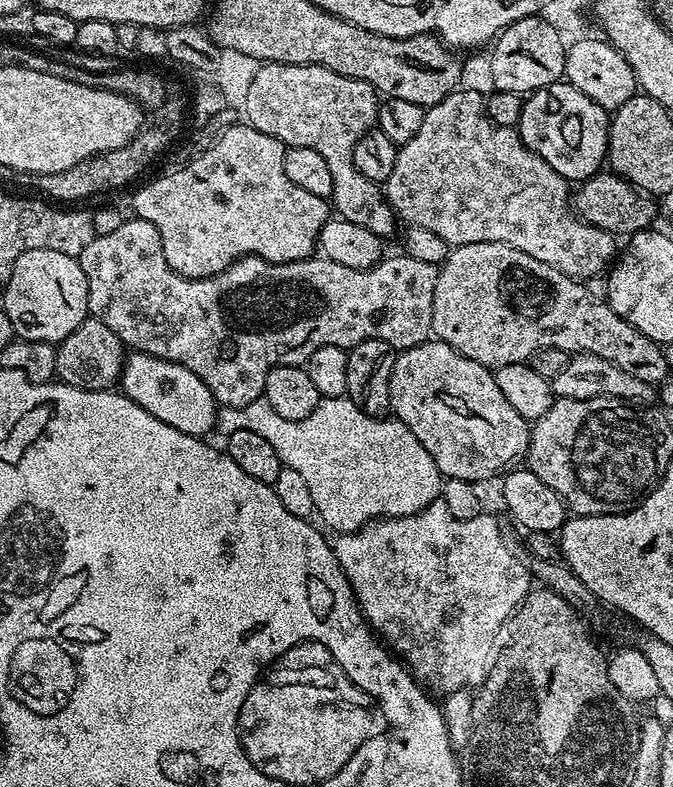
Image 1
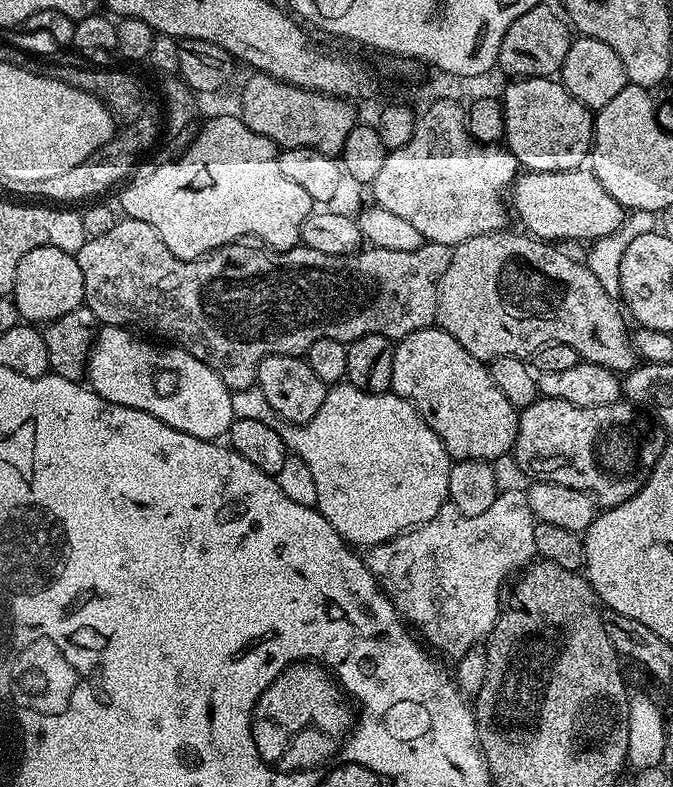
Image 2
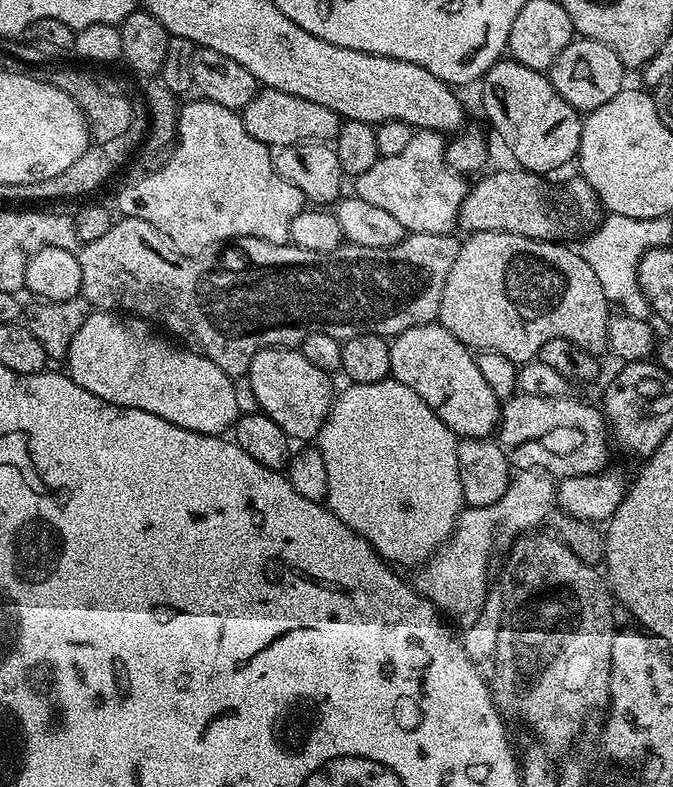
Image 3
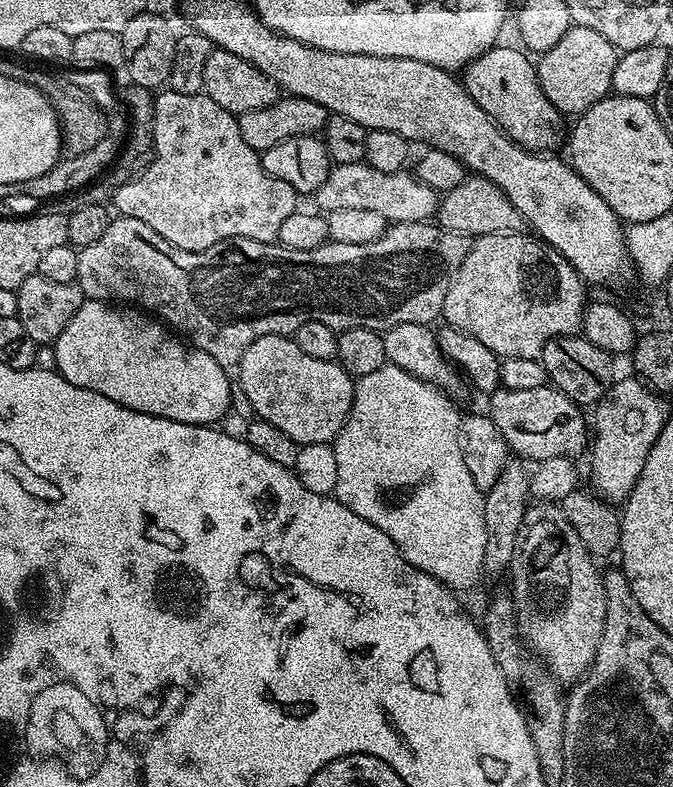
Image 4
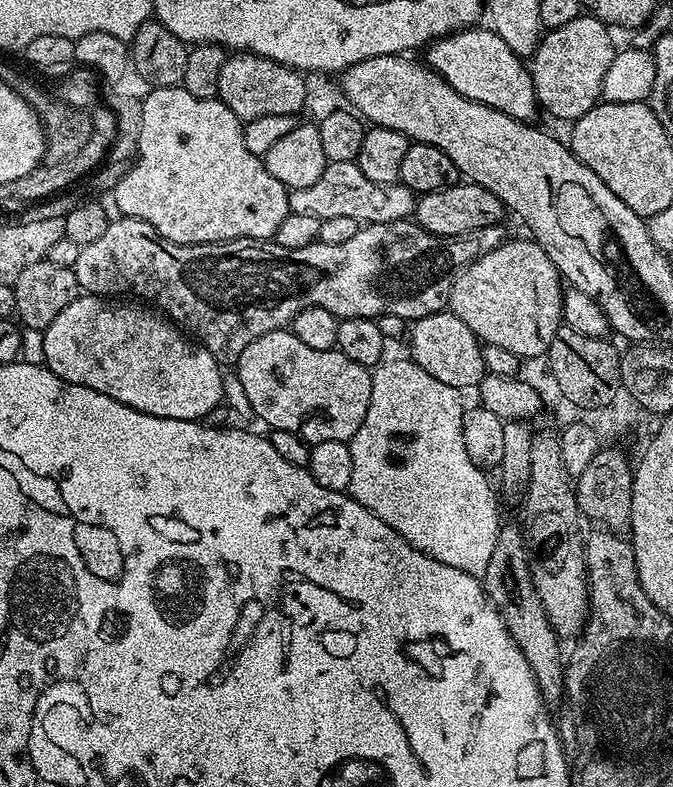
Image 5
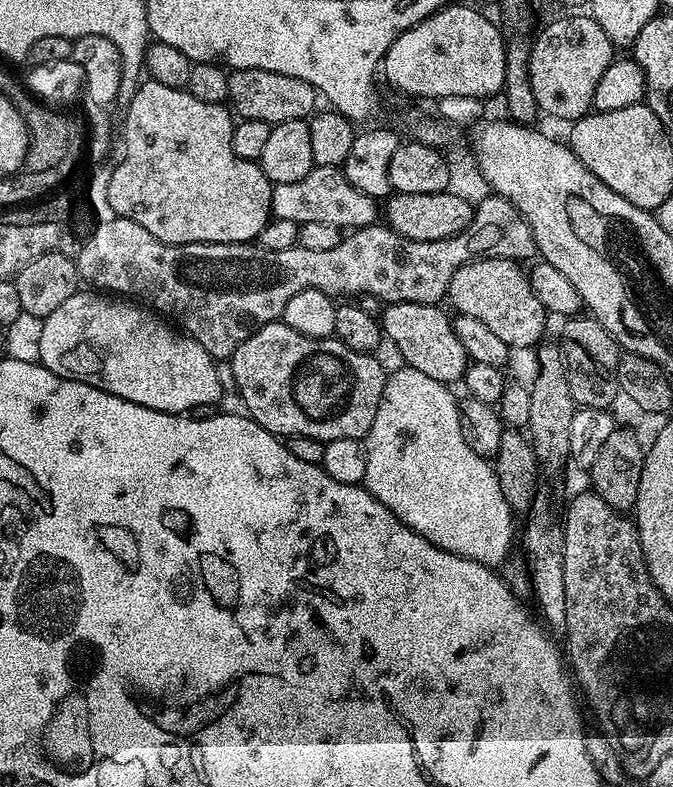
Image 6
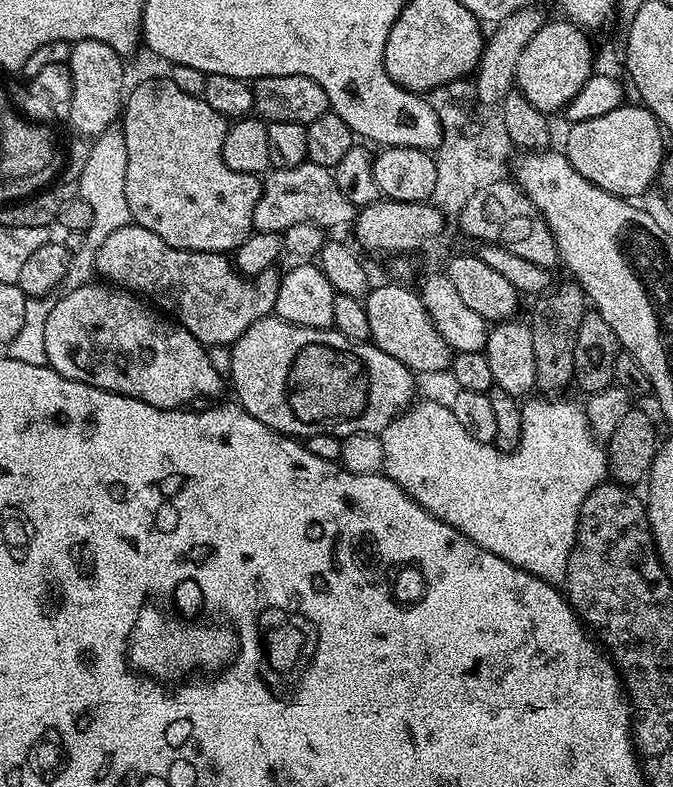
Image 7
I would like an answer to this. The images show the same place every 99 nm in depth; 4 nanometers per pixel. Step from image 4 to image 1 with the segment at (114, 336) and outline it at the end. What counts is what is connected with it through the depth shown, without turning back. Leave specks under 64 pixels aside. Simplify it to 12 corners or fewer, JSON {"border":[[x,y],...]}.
{"border":[[132,352],[124,395],[204,438],[218,405],[198,374],[178,362]]}

